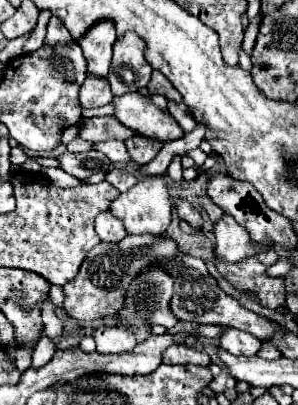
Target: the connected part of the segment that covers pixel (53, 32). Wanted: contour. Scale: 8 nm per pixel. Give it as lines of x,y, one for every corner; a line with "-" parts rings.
50,17
50,21
48,21
48,33
46,33
44,43
52,43
54,47
56,45
72,47
72,43
76,43
76,39
72,39
72,35
68,35
68,29
64,27
64,23
60,19

